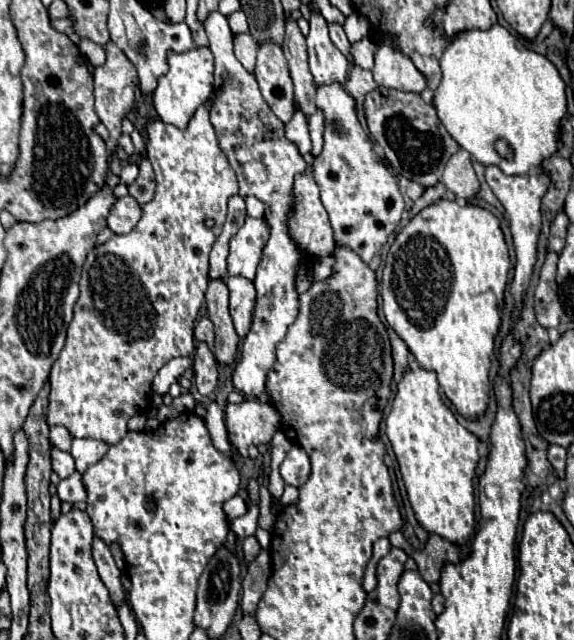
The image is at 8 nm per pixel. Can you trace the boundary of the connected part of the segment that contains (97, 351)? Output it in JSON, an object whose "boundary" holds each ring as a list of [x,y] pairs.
{"boundary":[[[200,106],[196,110],[196,114],[188,122],[186,130],[170,126],[170,124],[166,124],[162,120],[154,120],[152,124],[148,124],[146,132],[148,132],[148,144],[146,144],[148,160],[152,162],[154,172],[156,172],[156,194],[154,194],[154,200],[142,206],[142,218],[140,218],[138,226],[130,234],[114,236],[108,242],[104,242],[102,246],[96,246],[88,254],[88,258],[84,262],[84,268],[82,268],[80,298],[78,298],[78,302],[74,306],[74,318],[68,324],[68,338],[66,338],[66,344],[64,344],[56,364],[52,366],[52,372],[50,372],[50,394],[48,394],[48,414],[46,414],[48,424],[50,426],[64,426],[74,438],[94,438],[94,440],[102,440],[106,444],[118,444],[124,438],[124,432],[128,432],[128,420],[132,416],[136,416],[136,414],[144,414],[144,412],[150,410],[150,406],[152,406],[150,404],[150,396],[152,396],[152,388],[150,386],[152,386],[152,380],[154,380],[156,372],[172,358],[192,356],[194,354],[196,346],[194,346],[192,330],[194,330],[194,320],[196,320],[196,316],[200,312],[200,306],[204,302],[204,292],[206,292],[206,286],[208,286],[208,254],[210,254],[210,248],[212,248],[212,244],[216,240],[216,230],[214,228],[206,228],[204,222],[206,222],[206,218],[212,218],[214,222],[224,222],[226,220],[226,202],[228,202],[230,196],[238,194],[236,174],[230,168],[230,164],[228,164],[226,156],[222,154],[222,150],[218,148],[218,140],[216,140],[214,128],[210,124],[206,106]]]}

